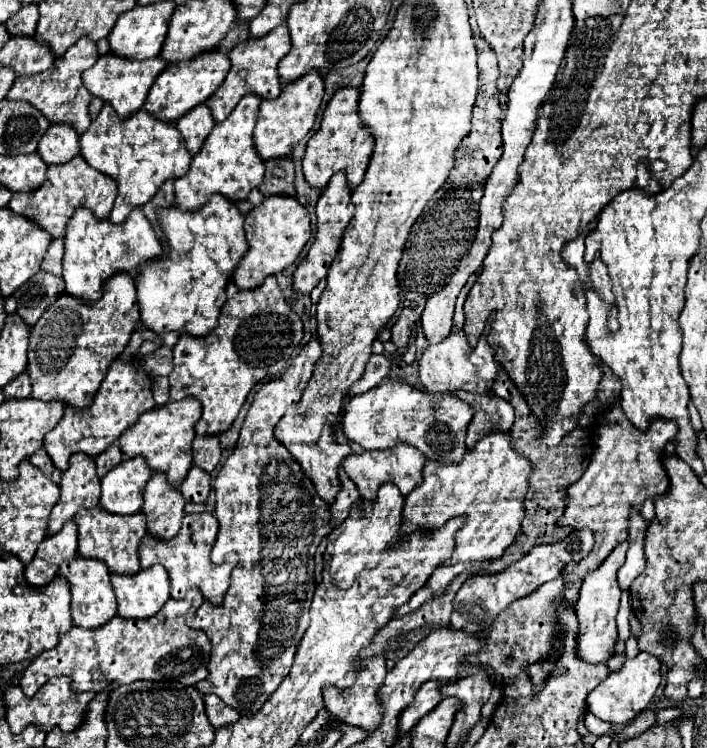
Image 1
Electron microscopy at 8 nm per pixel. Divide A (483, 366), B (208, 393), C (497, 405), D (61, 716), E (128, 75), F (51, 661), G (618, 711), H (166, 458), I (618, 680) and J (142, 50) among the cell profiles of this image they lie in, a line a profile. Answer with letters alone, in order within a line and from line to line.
A
B
C
D
E
F
G I
H
J

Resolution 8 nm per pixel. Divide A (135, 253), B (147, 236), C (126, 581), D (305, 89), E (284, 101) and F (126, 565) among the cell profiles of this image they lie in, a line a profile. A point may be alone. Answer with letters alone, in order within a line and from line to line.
A B
C
D E
F

